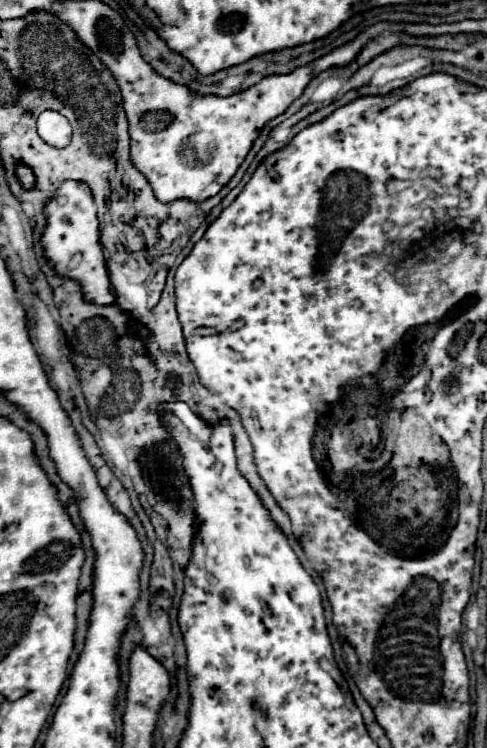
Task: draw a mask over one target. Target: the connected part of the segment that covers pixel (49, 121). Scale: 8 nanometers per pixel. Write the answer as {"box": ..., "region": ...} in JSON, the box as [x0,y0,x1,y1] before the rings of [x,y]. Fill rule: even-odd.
{"box":[37,111,71,147],"region":[[[43,111],[37,119],[37,131],[51,147],[67,147],[71,141],[71,125],[57,111]]]}

